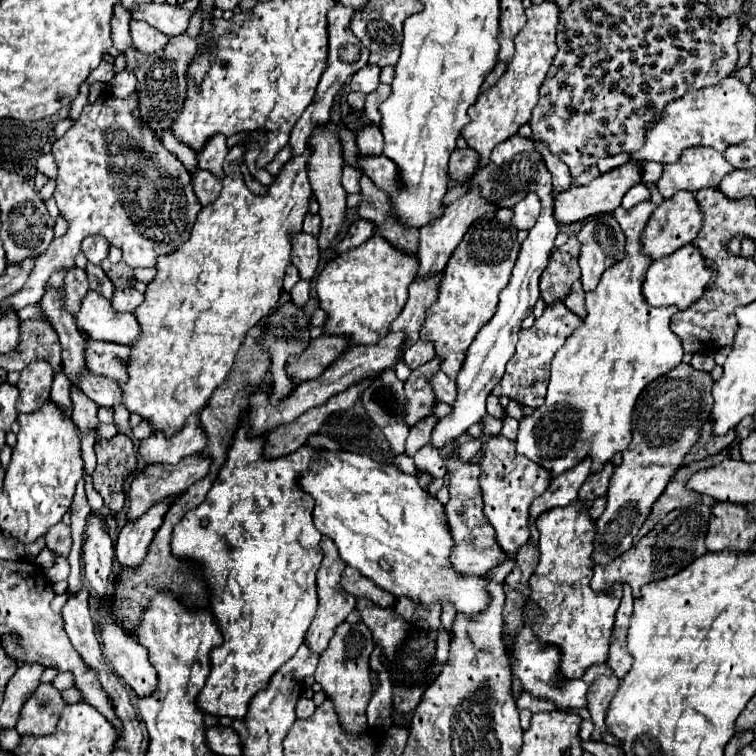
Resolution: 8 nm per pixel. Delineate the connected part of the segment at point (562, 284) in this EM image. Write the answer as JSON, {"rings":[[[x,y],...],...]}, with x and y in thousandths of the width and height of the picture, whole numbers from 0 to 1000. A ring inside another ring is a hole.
{"rings":[[[755,312],[747,325],[731,328],[726,352],[716,362],[716,394],[724,405],[731,405],[737,397],[747,397],[758,373],[769,368],[763,339],[766,339],[766,317]]]}

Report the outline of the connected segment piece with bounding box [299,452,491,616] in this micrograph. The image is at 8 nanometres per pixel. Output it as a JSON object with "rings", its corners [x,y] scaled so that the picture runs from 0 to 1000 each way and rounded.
{"rings":[[[427,598],[417,608],[411,608],[411,619],[396,635],[398,646],[417,659],[414,685],[417,696],[425,706],[435,709],[448,725],[448,735],[454,743],[480,762],[491,765],[509,783],[530,791],[538,788],[552,799],[573,802],[597,796],[604,810],[618,815],[631,815],[649,799],[649,786],[644,780],[644,762],[618,762],[607,759],[597,746],[597,730],[602,725],[602,714],[597,709],[597,698],[591,690],[589,669],[562,651],[549,630],[530,624],[520,614],[504,614],[488,606],[485,601],[467,598]]]}

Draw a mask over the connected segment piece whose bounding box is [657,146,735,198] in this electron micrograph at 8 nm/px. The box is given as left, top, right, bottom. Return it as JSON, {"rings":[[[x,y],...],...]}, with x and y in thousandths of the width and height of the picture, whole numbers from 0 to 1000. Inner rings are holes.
{"rings":[[[909,196],[896,217],[882,217],[869,249],[880,262],[898,251],[922,254],[927,249],[948,249],[954,238],[972,222],[943,196]]]}

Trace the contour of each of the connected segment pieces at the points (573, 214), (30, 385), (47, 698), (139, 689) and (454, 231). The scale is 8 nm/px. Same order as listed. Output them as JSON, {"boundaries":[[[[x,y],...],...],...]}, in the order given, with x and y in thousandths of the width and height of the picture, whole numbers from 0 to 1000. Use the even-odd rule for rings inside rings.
{"boundaries":[[[[832,212],[829,217],[790,233],[776,246],[755,246],[753,251],[747,251],[747,254],[734,259],[734,288],[737,288],[737,294],[755,296],[755,294],[763,294],[763,291],[771,291],[771,288],[779,288],[779,286],[787,286],[787,283],[795,283],[795,280],[811,280],[811,275],[821,272],[821,262],[827,259],[827,254],[835,246],[848,241],[848,230],[851,230],[848,214]]],[[[46,476],[44,481],[33,484],[28,489],[28,503],[22,508],[28,524],[25,524],[25,545],[44,545],[49,540],[49,532],[65,521],[70,505],[70,487],[62,476]]],[[[52,905],[44,921],[30,931],[22,968],[28,974],[65,974],[73,968],[81,942],[89,937],[81,915],[67,905]]],[[[136,825],[131,828],[131,836],[136,847],[136,868],[149,886],[181,915],[181,921],[200,915],[208,897],[194,857],[152,825]]],[[[620,254],[620,259],[612,259],[610,265],[599,267],[599,272],[591,272],[586,286],[581,286],[570,296],[560,299],[557,312],[554,312],[554,331],[552,331],[552,339],[554,339],[554,360],[552,360],[552,365],[554,368],[567,368],[567,365],[575,365],[575,362],[586,360],[594,339],[599,336],[607,317],[615,312],[615,307],[626,296],[626,291],[631,291],[642,280],[652,280],[652,278],[655,278],[655,272],[647,272],[642,265],[636,265],[631,259],[631,254]]]]}

